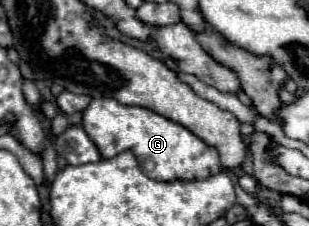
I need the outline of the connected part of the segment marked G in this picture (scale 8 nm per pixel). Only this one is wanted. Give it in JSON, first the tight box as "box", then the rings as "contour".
{"box":[82,97,222,181],"contour":[[[110,97],[92,99],[90,105],[82,111],[82,127],[86,135],[96,143],[104,159],[112,159],[124,151],[132,151],[142,171],[156,181],[206,179],[222,171],[220,157],[214,147],[206,145],[186,127],[144,107],[120,105],[116,99]]]}

